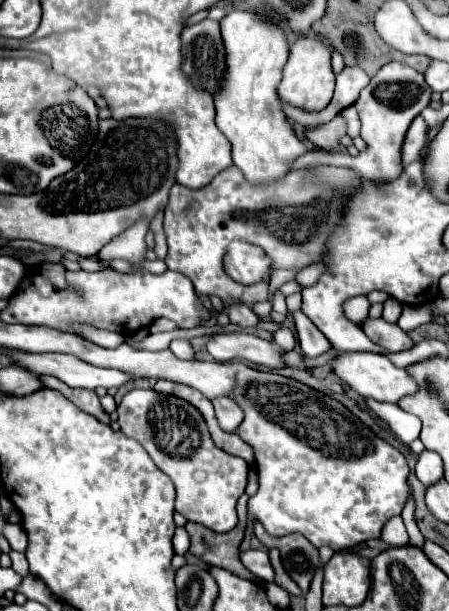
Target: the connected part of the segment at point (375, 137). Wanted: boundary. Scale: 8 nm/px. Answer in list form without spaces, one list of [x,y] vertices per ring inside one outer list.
[[[388,63],[384,65],[372,79],[370,83],[360,91],[358,101],[354,107],[358,109],[360,121],[362,121],[362,139],[366,141],[366,151],[362,151],[358,157],[352,155],[336,155],[328,151],[308,151],[302,155],[292,169],[302,169],[310,165],[338,165],[338,167],[352,167],[356,169],[364,181],[374,181],[374,183],[384,183],[384,181],[394,181],[402,173],[402,161],[400,161],[400,149],[404,135],[416,115],[430,103],[432,89],[426,85],[424,75],[418,73],[416,69],[404,65],[404,63]]]

